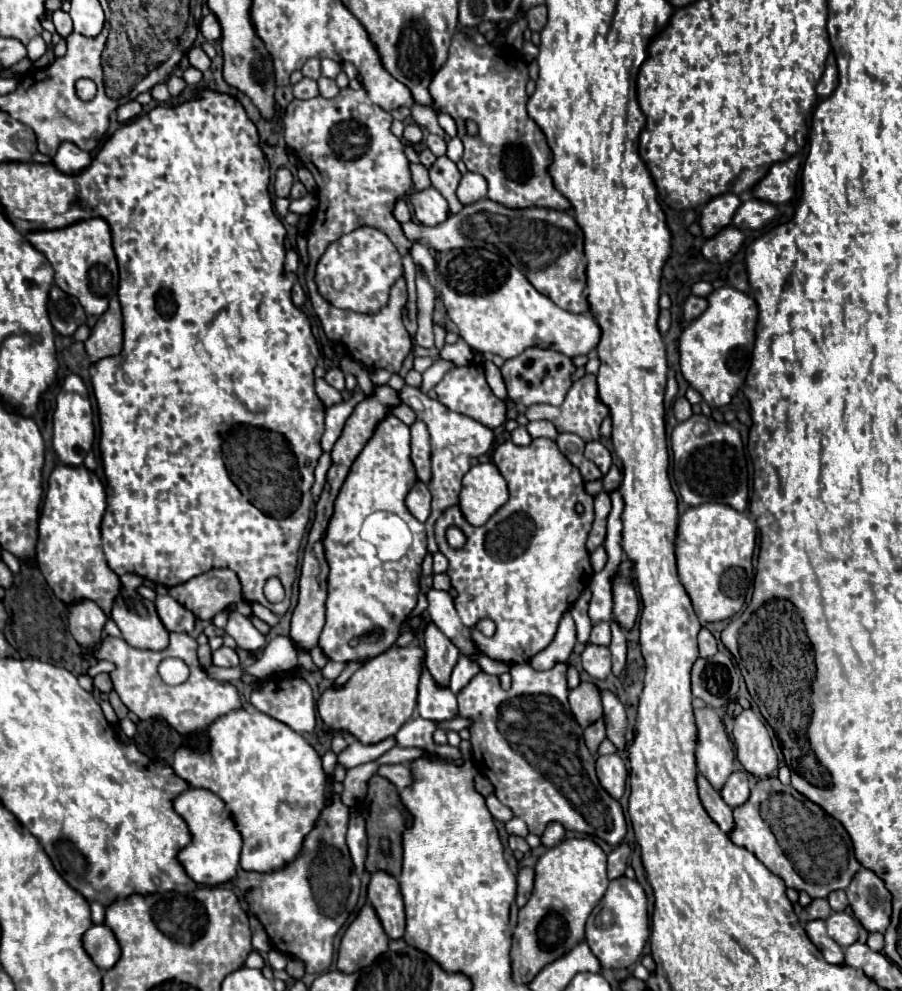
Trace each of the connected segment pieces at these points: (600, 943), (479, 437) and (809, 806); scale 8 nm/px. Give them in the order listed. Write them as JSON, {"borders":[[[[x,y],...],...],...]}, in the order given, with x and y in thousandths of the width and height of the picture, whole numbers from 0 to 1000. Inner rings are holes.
{"borders":[[[[696,885],[676,889],[670,905],[650,929],[650,952],[654,960],[663,966],[670,978],[698,978],[710,968],[718,943],[718,909],[710,891]]],[[[446,391],[441,395],[441,401],[452,411],[457,411],[457,409],[468,409],[470,411],[470,413],[461,415],[461,423],[470,425],[472,431],[475,431],[475,437],[477,437],[479,481],[477,481],[475,491],[477,491],[477,497],[479,497],[479,518],[472,526],[472,540],[475,540],[475,556],[481,560],[486,556],[486,550],[481,546],[481,528],[490,520],[492,514],[497,514],[499,510],[508,510],[508,502],[510,502],[510,493],[512,493],[510,485],[517,479],[517,475],[521,473],[521,463],[537,459],[545,451],[548,437],[541,431],[537,431],[534,427],[530,427],[530,425],[525,425],[517,419],[510,419],[510,417],[503,417],[503,415],[494,413],[488,405],[477,403],[466,393]],[[459,403],[461,403],[461,407],[459,407]]],[[[860,784],[838,790],[831,806],[814,816],[814,828],[816,835],[809,841],[812,851],[834,859],[858,883],[869,887],[871,895],[894,899],[900,907],[918,905],[927,897],[938,897],[947,881],[956,875],[947,865],[933,830],[876,792],[867,792]],[[874,808],[880,808],[876,820],[860,820],[860,814],[851,814],[854,810],[874,812]]]]}

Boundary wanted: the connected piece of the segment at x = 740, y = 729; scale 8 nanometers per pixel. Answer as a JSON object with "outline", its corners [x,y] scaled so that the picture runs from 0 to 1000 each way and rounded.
{"outline":[[[825,715],[814,726],[816,764],[823,774],[838,782],[851,784],[863,776],[863,764],[849,731],[835,715]]]}

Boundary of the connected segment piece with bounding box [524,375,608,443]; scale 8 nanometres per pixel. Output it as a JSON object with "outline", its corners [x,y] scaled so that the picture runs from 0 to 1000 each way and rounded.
{"outline":[[[647,378],[645,382],[641,382],[632,391],[632,395],[627,397],[627,403],[625,403],[625,407],[621,411],[612,411],[612,409],[588,409],[581,419],[585,421],[585,425],[596,425],[596,423],[612,425],[614,431],[619,433],[619,437],[636,437],[647,447],[654,447],[654,445],[663,445],[665,443],[663,433],[665,433],[667,423],[674,419],[674,413],[661,401],[661,380],[659,378]]]}

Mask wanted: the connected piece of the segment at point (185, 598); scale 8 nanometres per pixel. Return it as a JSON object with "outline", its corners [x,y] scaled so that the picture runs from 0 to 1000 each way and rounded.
{"outline":[[[233,574],[202,590],[188,592],[186,598],[220,625],[235,625],[246,615],[271,604],[264,580],[255,574]]]}

